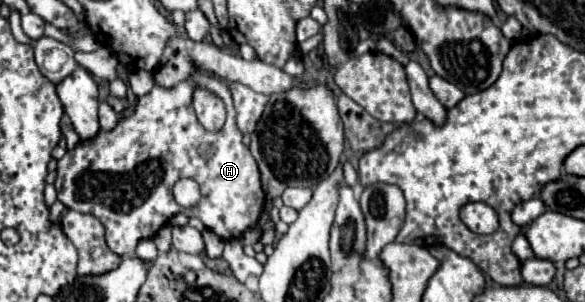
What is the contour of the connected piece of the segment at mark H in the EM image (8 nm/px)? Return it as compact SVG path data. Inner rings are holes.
M198 68L190 74L190 78L178 82L172 88L162 88L160 84L154 84L154 88L138 100L132 116L122 118L116 124L116 128L108 132L100 130L94 138L80 140L72 152L66 152L64 158L58 160L56 172L58 176L56 176L54 186L58 192L58 200L68 210L96 216L104 226L108 248L118 256L132 256L136 250L136 244L142 238L152 238L178 212L200 218L204 226L212 230L214 234L218 234L222 240L240 238L248 228L256 226L264 210L264 202L266 202L262 186L260 186L258 164L252 158L248 146L242 140L242 132L238 132L238 126L236 126L236 110L232 104L228 84L222 78L210 72L198 70ZM194 84L206 86L208 90L216 92L222 100L226 100L228 118L222 130L208 132L198 122L194 108L192 108L192 86ZM180 178L192 178L200 186L202 198L192 208L182 208L172 196L172 186Z

